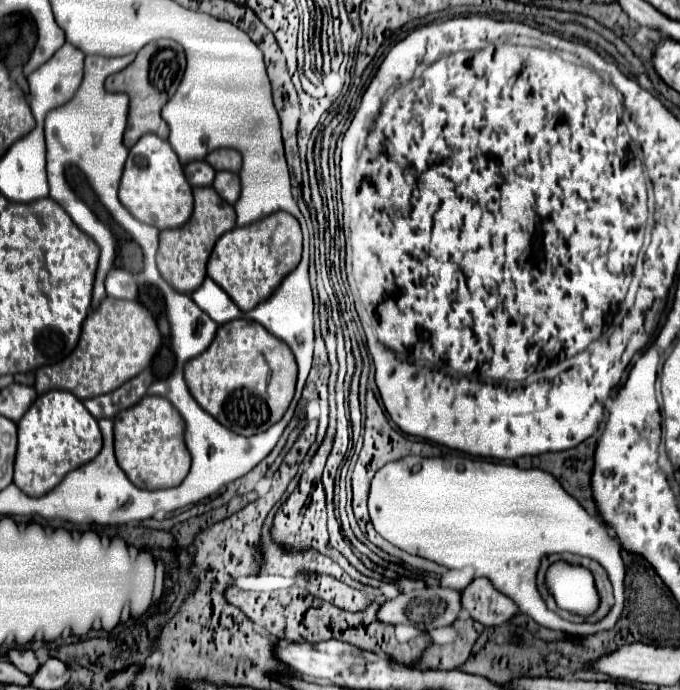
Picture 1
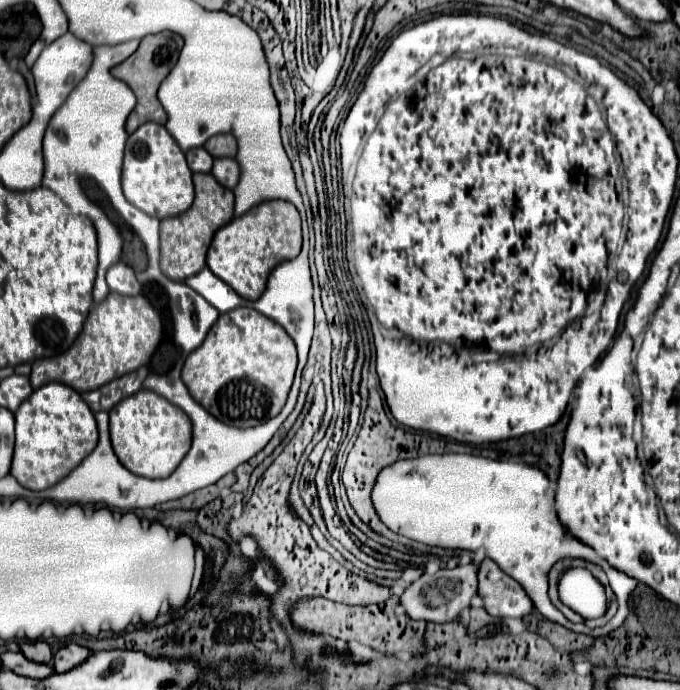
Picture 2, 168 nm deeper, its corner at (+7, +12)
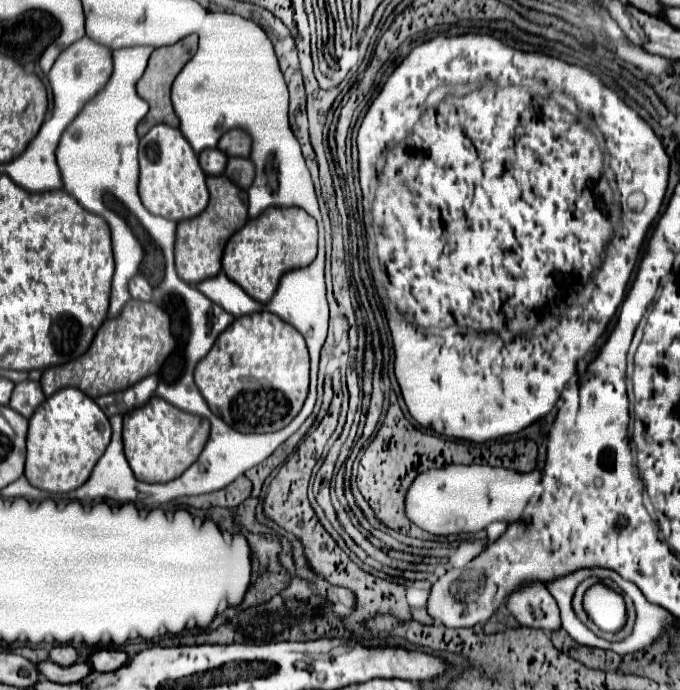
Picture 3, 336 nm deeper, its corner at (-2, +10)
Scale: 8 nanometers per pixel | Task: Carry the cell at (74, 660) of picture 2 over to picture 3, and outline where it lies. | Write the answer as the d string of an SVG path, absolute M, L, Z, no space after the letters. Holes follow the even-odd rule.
M98 650L98 652L92 652L90 664L96 672L112 672L124 666L128 658L130 658L128 652L122 652L122 650Z

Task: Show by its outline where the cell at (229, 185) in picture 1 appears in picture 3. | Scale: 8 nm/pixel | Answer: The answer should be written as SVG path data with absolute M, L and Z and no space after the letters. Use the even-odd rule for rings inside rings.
M230 158L224 172L236 186L248 188L254 180L254 162L250 158Z

